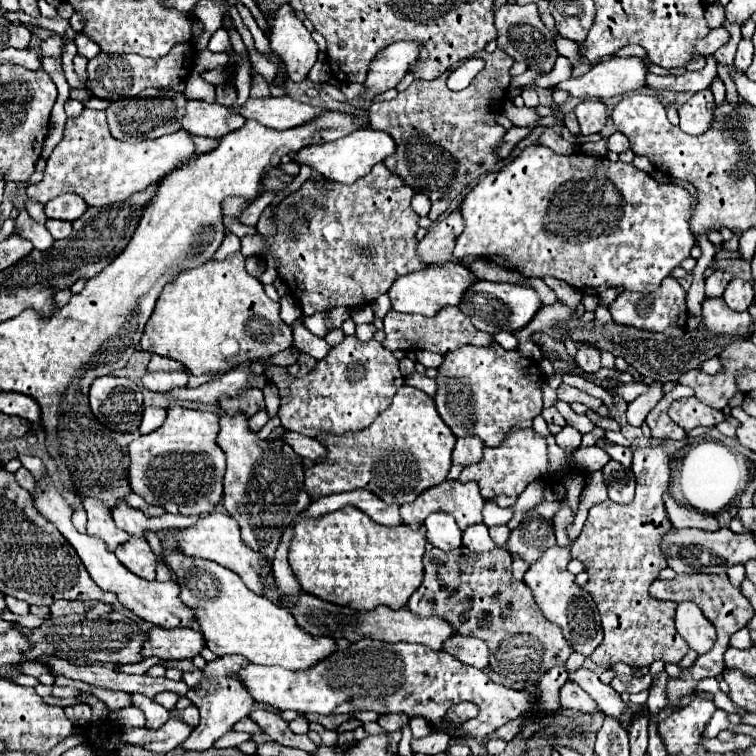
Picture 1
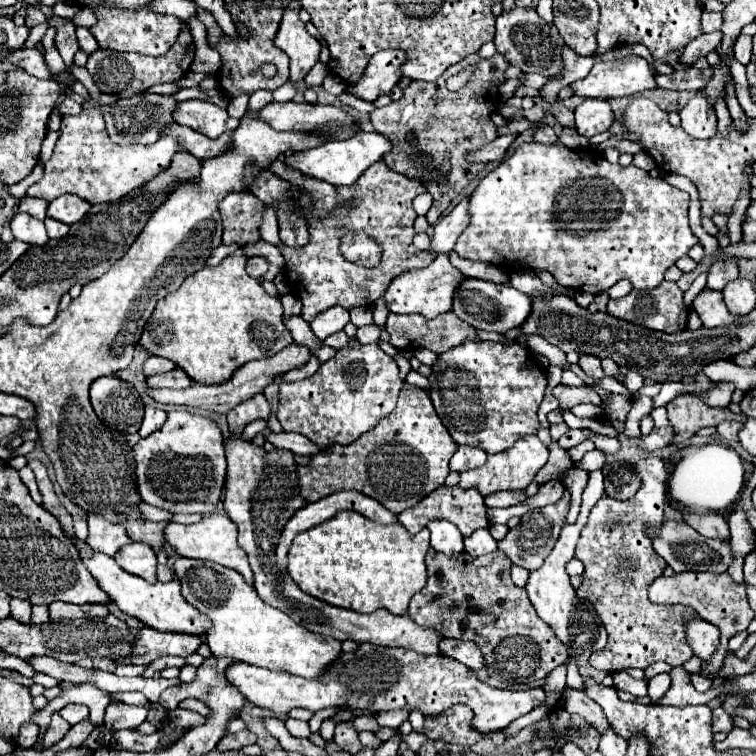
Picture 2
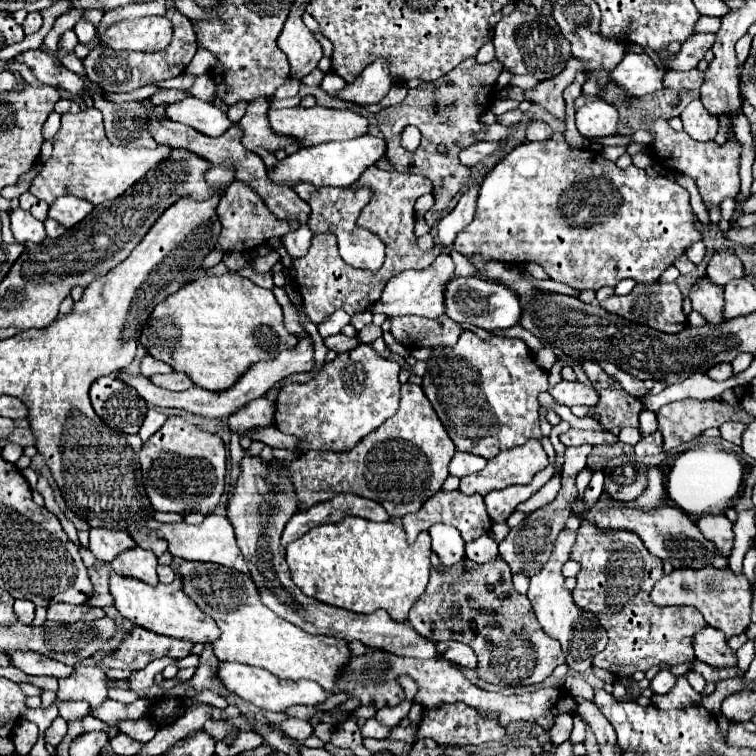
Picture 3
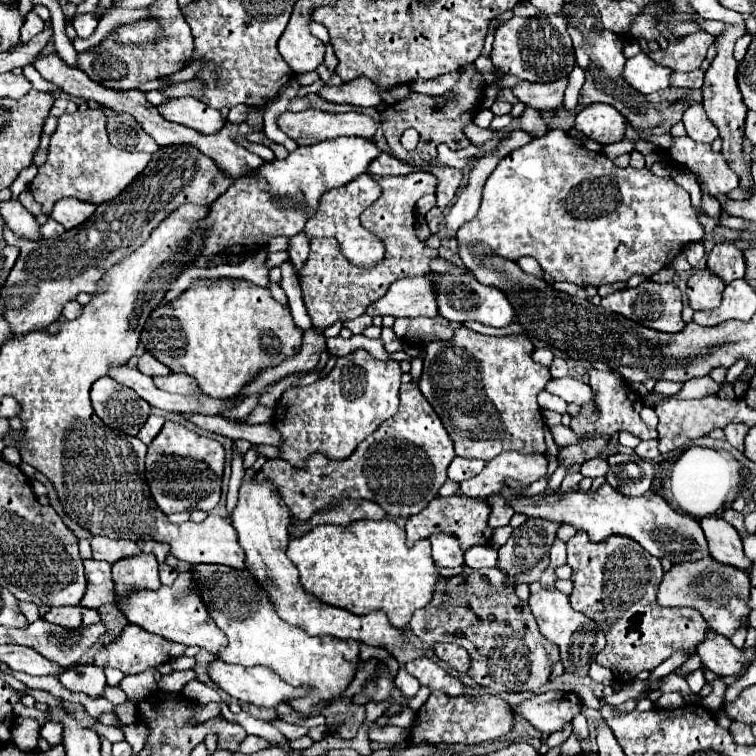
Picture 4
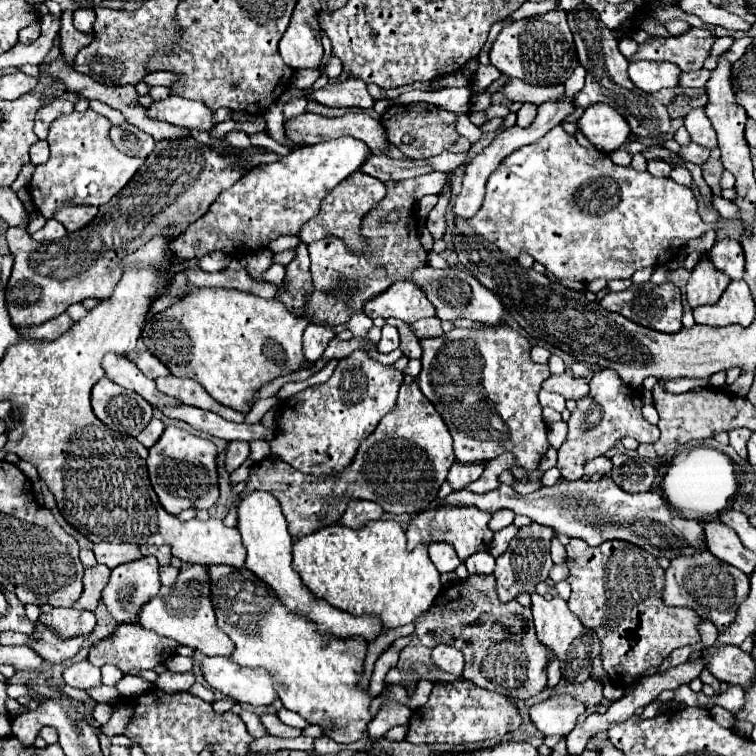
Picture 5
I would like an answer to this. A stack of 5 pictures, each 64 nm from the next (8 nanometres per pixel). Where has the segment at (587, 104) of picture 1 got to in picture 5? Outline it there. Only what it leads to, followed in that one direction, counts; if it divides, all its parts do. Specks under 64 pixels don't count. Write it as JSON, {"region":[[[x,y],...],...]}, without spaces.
{"region":[[[594,104],[586,108],[578,120],[578,128],[590,144],[604,154],[618,150],[630,136],[628,122],[608,104]]]}

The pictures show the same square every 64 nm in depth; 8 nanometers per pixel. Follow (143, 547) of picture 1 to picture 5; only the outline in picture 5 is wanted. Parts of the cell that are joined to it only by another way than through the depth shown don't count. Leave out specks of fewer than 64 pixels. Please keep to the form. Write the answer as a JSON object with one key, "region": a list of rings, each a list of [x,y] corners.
{"region":[[[148,556],[140,558],[136,562],[120,564],[112,570],[110,580],[106,588],[102,590],[102,602],[106,604],[110,616],[120,624],[132,624],[138,620],[140,608],[146,604],[146,600],[152,600],[152,596],[158,596],[160,580],[158,580],[158,560]]]}

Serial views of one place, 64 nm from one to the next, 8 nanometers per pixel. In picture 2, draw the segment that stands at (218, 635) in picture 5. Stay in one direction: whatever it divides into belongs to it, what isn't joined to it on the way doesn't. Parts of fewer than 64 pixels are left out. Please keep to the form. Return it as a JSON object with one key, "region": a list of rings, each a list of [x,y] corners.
{"region":[[[80,550],[80,556],[82,556],[86,568],[96,578],[98,586],[114,600],[114,604],[124,614],[140,620],[144,626],[160,630],[160,632],[178,632],[178,634],[196,634],[196,636],[204,636],[204,632],[208,632],[208,628],[212,628],[212,624],[208,624],[208,618],[184,600],[184,596],[180,594],[178,578],[172,582],[166,582],[166,584],[162,584],[162,582],[148,584],[146,580],[132,576],[132,574],[124,572],[122,568],[118,568],[114,558],[106,556],[106,554],[94,552],[92,556],[88,556],[84,550]]]}

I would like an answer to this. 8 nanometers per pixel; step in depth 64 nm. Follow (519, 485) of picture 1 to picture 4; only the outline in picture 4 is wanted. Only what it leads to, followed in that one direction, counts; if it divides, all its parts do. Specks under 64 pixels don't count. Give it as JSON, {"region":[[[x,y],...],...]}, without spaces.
{"region":[[[502,452],[494,460],[486,462],[484,470],[460,484],[460,494],[472,498],[486,498],[500,492],[506,484],[504,478],[514,478],[522,484],[530,485],[547,473],[548,461],[544,454],[520,454]]]}

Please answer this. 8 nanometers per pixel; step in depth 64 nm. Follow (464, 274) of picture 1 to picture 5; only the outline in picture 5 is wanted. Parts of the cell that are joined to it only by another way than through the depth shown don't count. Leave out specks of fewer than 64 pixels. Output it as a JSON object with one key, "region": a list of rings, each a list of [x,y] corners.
{"region":[[[400,280],[392,284],[380,296],[368,300],[362,308],[368,318],[398,318],[402,322],[416,322],[420,318],[434,316],[434,306],[426,298],[426,294],[412,282]]]}

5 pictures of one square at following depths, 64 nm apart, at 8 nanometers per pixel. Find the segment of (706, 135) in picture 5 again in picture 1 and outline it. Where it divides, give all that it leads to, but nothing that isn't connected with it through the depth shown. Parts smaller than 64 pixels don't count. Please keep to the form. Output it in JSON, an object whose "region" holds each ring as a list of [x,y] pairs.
{"region":[[[706,88],[702,92],[696,92],[678,112],[680,112],[680,128],[686,134],[700,136],[712,126],[712,116],[714,116],[714,96]]]}

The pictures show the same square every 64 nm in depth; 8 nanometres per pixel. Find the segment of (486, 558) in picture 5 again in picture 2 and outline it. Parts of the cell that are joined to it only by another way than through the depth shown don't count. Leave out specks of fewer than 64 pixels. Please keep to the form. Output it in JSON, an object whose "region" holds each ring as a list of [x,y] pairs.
{"region":[[[484,528],[484,530],[476,530],[470,538],[464,538],[464,550],[470,556],[484,556],[484,554],[496,552],[498,548],[496,548],[496,540]]]}

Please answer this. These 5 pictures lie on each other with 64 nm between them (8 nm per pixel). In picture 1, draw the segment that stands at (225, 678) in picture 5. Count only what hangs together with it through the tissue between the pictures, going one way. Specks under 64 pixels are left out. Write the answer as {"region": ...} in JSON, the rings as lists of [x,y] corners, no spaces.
{"region":[[[372,638],[354,642],[348,650],[342,650],[342,652],[336,650],[332,656],[318,662],[316,666],[312,666],[306,672],[292,672],[292,670],[284,670],[280,666],[246,664],[246,666],[242,666],[242,670],[238,670],[236,676],[238,676],[238,680],[242,680],[244,688],[250,692],[250,696],[258,704],[262,704],[274,712],[298,710],[298,712],[316,712],[316,714],[326,714],[326,716],[328,714],[350,714],[350,712],[358,712],[358,710],[374,710],[376,714],[404,712],[410,718],[422,716],[428,720],[428,724],[432,724],[436,728],[444,728],[446,726],[444,716],[450,706],[460,704],[460,702],[474,702],[478,706],[478,716],[472,722],[466,722],[460,728],[456,728],[456,730],[462,730],[474,738],[492,734],[496,728],[500,728],[506,722],[528,712],[532,708],[532,704],[538,700],[538,696],[532,696],[532,692],[512,690],[512,688],[490,682],[490,678],[482,670],[464,666],[460,660],[456,660],[448,652],[442,652],[442,650],[436,652],[436,650],[430,650],[428,646],[406,644],[406,642],[386,644],[386,642],[372,640]]]}

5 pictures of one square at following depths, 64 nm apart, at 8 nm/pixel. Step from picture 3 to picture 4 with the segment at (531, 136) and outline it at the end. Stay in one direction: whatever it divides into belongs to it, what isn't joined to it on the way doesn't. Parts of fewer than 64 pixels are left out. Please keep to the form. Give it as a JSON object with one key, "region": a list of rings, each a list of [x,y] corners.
{"region":[[[524,112],[520,116],[520,128],[532,134],[542,134],[544,132],[544,124],[540,118],[540,112]]]}

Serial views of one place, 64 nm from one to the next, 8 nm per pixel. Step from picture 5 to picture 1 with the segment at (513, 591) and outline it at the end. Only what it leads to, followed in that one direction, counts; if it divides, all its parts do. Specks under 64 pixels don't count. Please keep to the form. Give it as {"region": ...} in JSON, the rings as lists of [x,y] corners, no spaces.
{"region":[[[542,502],[528,510],[518,528],[510,532],[506,550],[512,556],[534,564],[542,552],[556,544],[554,536],[554,516],[560,510],[560,502]]]}

